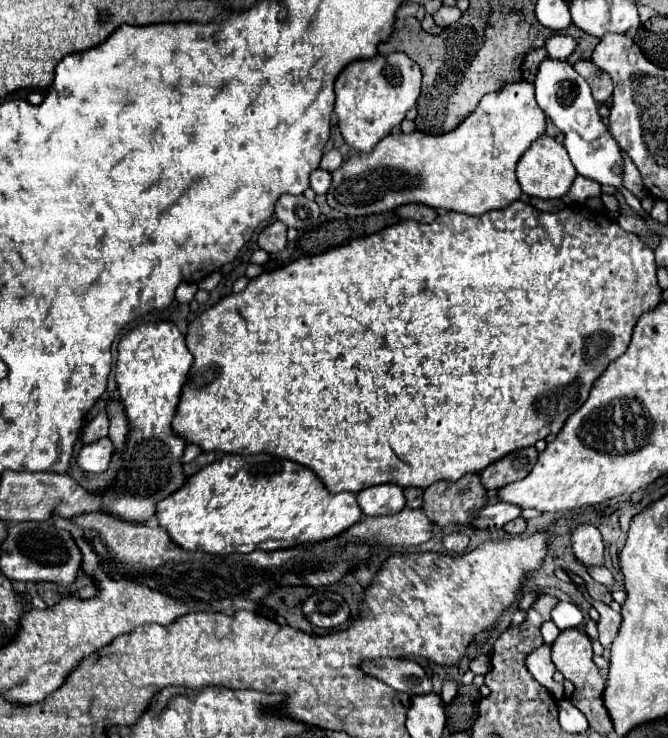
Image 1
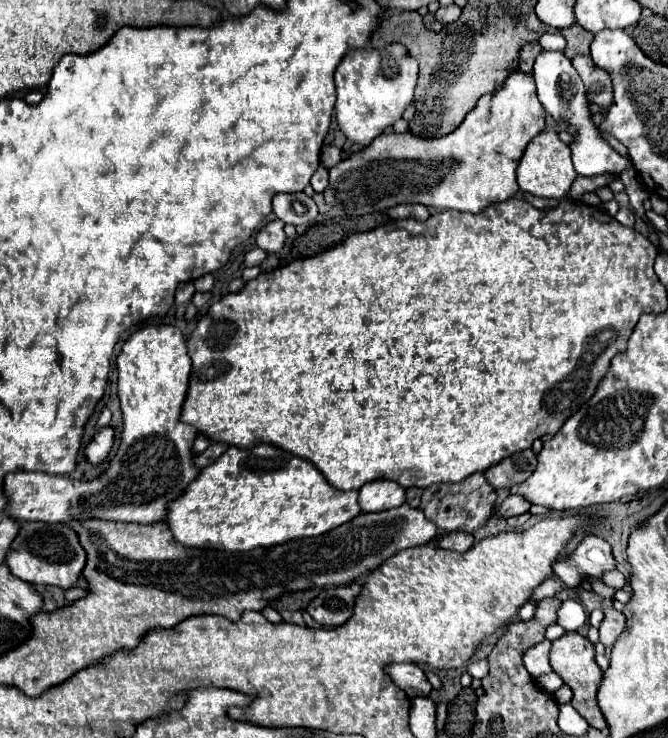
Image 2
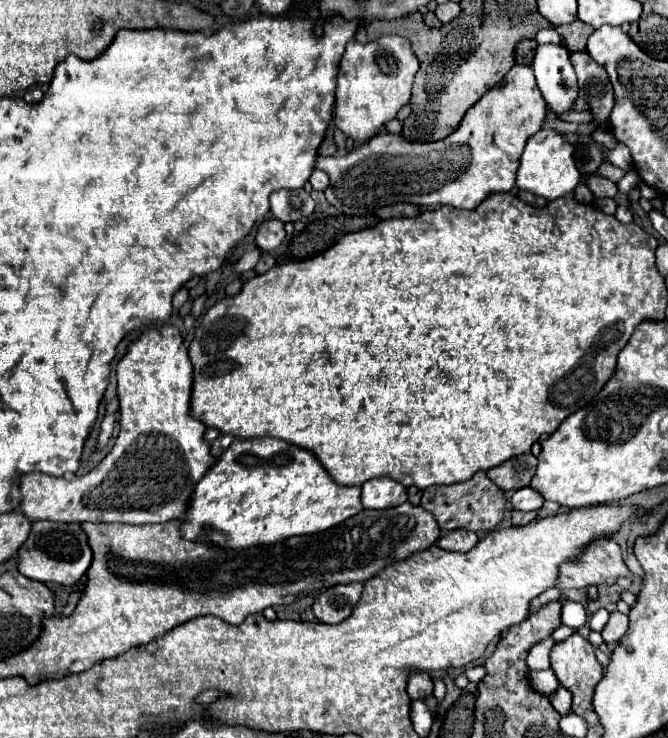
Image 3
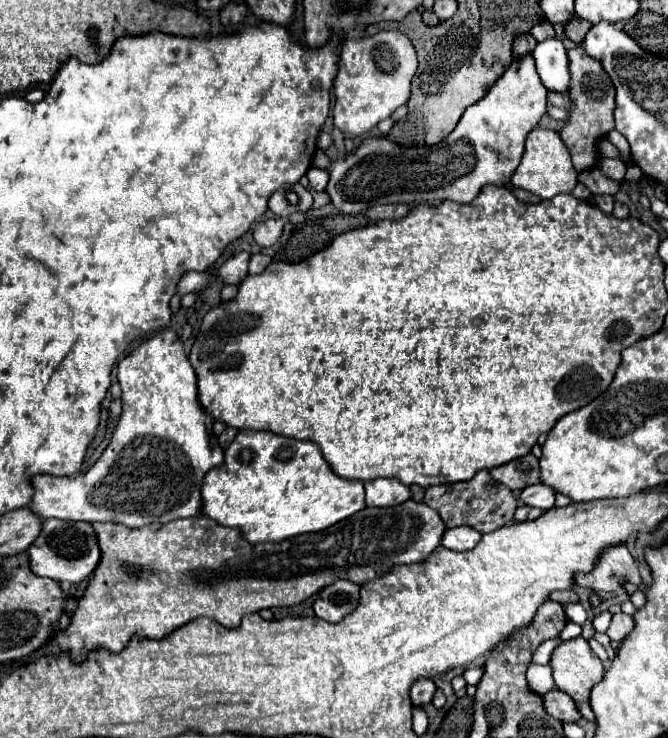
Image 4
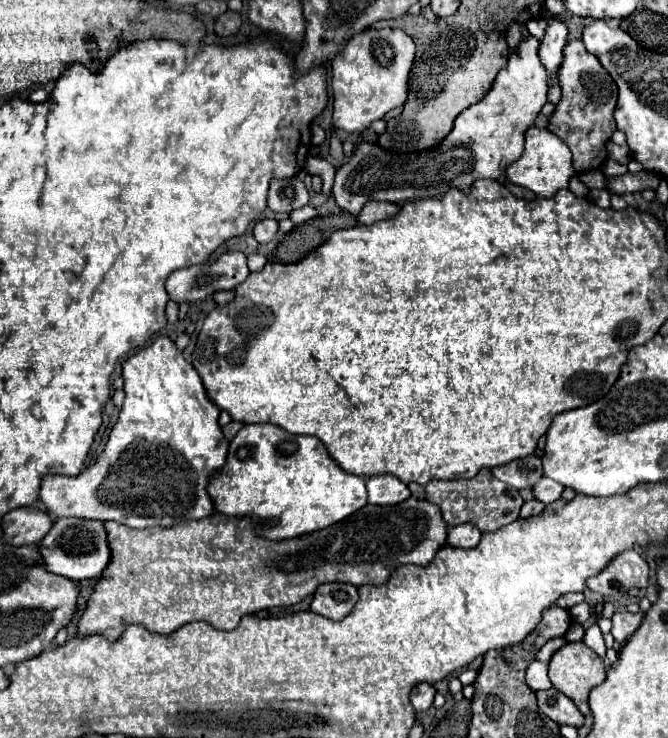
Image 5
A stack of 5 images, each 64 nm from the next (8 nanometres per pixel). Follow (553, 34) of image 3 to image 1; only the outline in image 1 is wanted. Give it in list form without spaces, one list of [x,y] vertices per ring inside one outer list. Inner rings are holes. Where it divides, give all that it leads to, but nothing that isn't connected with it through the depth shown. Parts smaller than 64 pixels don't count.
[[[554,34],[550,38],[546,38],[546,52],[550,58],[560,58],[560,60],[566,60],[574,48],[576,48],[576,40],[570,38],[570,36],[560,36],[560,34]]]

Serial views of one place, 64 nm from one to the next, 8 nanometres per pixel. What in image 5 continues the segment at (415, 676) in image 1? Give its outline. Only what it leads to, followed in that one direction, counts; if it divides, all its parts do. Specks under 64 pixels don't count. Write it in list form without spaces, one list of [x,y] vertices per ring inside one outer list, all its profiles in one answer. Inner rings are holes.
[[[418,684],[418,686],[414,686],[412,692],[410,692],[410,702],[412,702],[414,710],[416,712],[426,712],[432,706],[434,694],[436,694],[436,690],[430,684]]]

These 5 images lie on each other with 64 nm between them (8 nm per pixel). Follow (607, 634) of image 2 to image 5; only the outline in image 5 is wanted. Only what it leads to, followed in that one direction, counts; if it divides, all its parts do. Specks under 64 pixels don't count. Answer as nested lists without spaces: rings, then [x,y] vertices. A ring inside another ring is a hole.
[[[616,612],[612,616],[612,636],[616,638],[616,642],[626,642],[642,624],[644,620],[644,612],[632,614],[632,612]]]

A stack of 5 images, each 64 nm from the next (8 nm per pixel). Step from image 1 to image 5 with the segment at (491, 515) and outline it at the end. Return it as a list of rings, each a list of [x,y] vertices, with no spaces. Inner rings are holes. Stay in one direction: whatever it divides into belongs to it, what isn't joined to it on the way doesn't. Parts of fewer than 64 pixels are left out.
[[[546,476],[534,486],[534,498],[544,502],[544,504],[550,504],[556,498],[560,498],[562,492],[564,492],[564,486],[556,484],[556,480],[548,480]]]

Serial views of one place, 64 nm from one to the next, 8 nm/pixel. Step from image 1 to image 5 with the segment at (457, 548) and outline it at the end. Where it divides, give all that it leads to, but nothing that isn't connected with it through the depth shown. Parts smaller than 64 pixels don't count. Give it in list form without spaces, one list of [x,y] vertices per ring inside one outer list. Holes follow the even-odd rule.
[[[460,524],[448,530],[448,544],[456,548],[474,548],[482,538],[482,532],[474,524]]]

